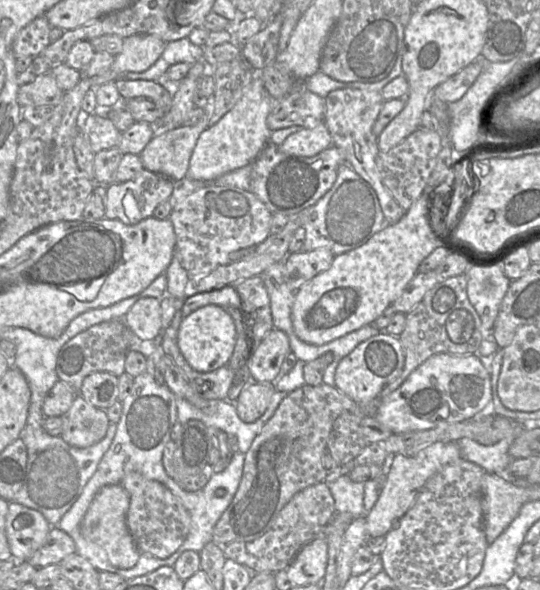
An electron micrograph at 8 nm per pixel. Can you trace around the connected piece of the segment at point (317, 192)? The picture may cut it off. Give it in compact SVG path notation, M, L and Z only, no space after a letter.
M269 140L256 159L251 163L252 171L249 191L252 192L272 214L297 214L314 205L332 188L337 178L338 168L345 161L344 151L335 145L331 145L313 157L297 157L284 153L281 150L281 145L277 146Z

